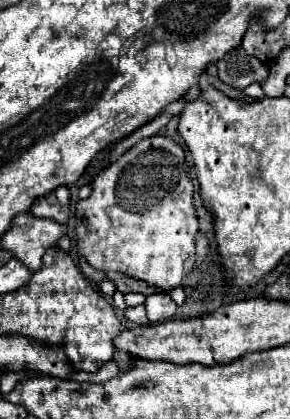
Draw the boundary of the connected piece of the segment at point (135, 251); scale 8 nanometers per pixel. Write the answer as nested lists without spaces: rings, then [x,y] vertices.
[[[165,136],[145,138],[105,168],[91,186],[91,196],[87,200],[79,200],[75,210],[75,240],[79,258],[85,258],[93,268],[103,272],[121,272],[161,288],[163,292],[181,286],[183,276],[187,276],[195,266],[193,238],[197,232],[193,184],[185,172],[183,148]]]

